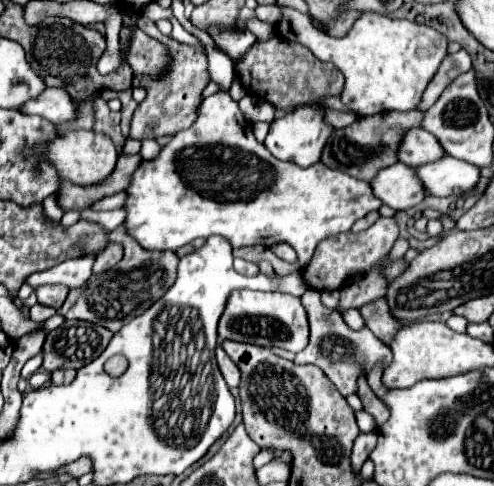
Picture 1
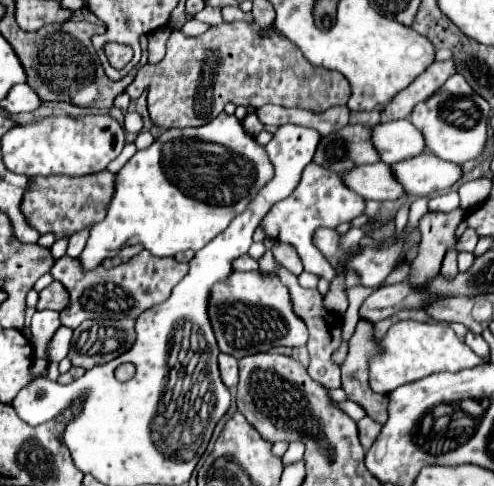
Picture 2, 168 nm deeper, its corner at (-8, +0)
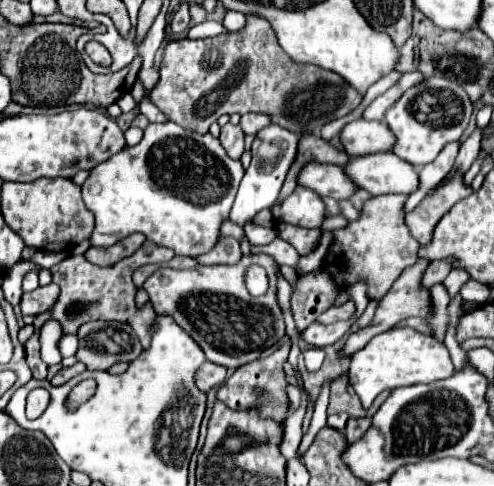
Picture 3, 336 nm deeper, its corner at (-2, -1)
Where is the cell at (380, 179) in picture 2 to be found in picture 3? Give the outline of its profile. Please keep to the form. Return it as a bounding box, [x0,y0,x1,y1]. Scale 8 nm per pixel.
[296,162,356,200]

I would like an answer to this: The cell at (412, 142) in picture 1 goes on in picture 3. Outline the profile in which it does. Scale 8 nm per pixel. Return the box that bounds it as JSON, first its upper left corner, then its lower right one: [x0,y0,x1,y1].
[340,118,394,156]

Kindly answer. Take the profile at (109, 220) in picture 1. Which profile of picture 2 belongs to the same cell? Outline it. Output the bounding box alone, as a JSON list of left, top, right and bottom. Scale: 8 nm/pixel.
[66,225,92,257]

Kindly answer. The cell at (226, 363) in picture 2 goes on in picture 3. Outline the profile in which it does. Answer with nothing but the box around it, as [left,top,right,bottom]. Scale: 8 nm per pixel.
[194,362,226,392]

